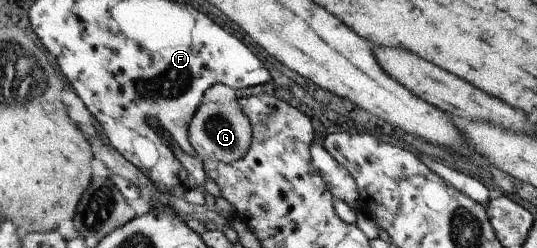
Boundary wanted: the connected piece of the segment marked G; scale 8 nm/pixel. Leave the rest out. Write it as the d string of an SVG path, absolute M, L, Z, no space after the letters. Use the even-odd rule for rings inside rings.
M238 99L228 104L206 102L196 112L191 124L190 140L198 155L204 159L215 160L223 163L233 163L243 159L251 148L254 138L254 126L238 106Z

